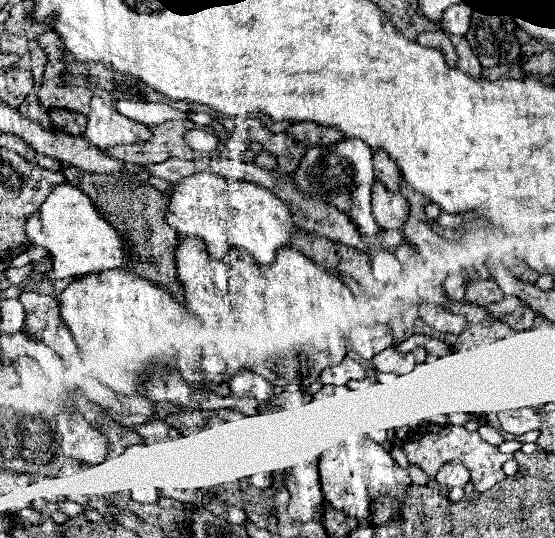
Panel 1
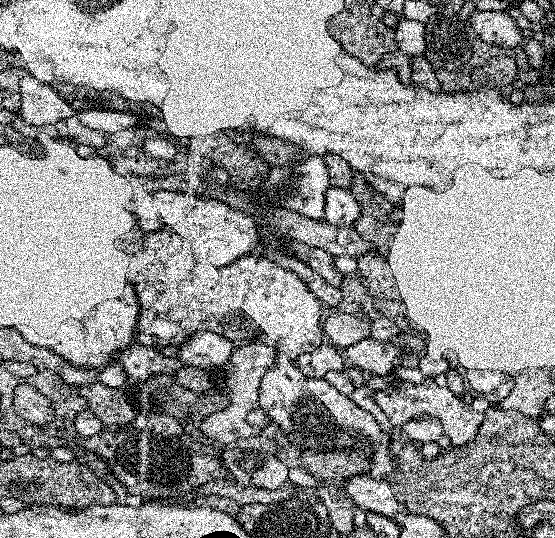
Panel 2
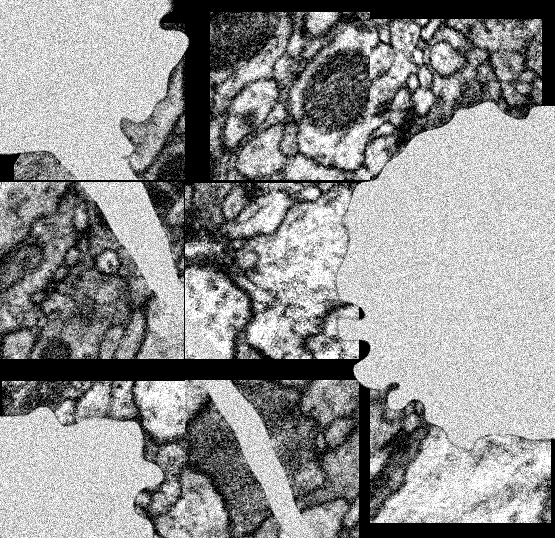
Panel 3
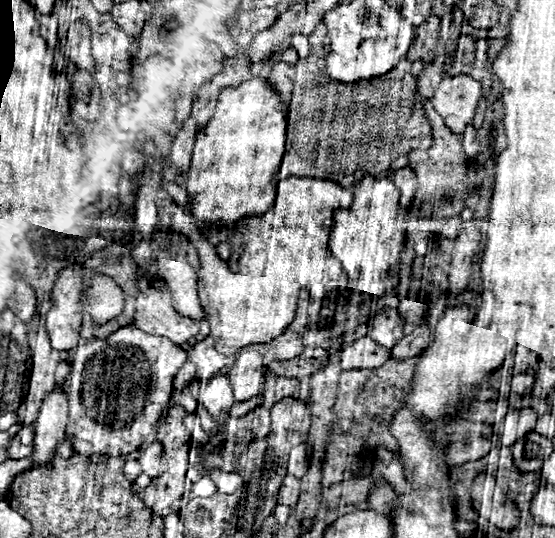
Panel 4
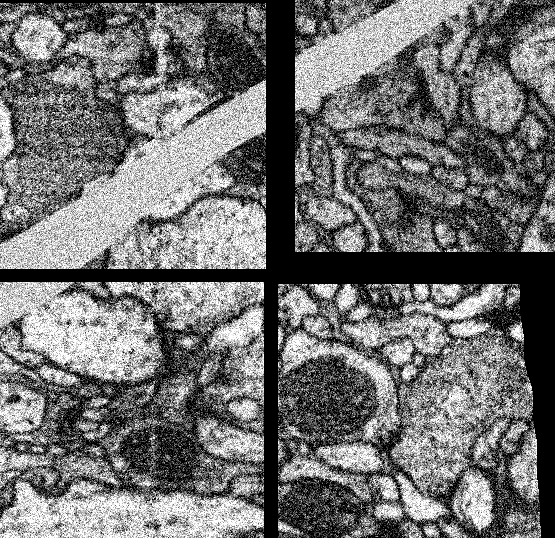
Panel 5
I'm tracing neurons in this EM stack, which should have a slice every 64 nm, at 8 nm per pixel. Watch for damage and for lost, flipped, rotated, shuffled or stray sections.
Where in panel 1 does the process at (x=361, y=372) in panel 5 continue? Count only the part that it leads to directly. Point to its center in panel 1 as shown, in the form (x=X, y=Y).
(x=358, y=478)

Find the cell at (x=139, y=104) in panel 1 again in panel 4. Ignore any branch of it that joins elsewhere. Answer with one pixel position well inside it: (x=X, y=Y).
(x=470, y=144)

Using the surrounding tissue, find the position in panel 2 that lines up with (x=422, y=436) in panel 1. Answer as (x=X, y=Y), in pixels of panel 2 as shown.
(x=392, y=391)

